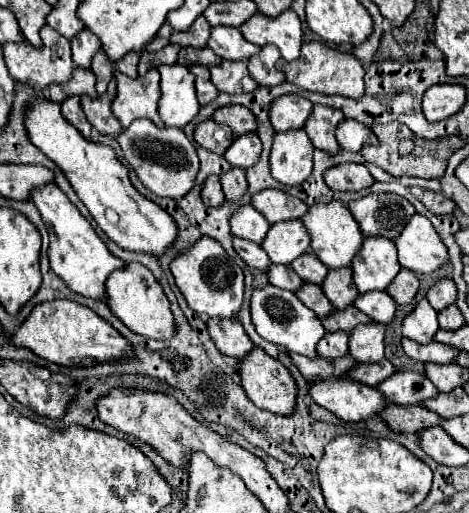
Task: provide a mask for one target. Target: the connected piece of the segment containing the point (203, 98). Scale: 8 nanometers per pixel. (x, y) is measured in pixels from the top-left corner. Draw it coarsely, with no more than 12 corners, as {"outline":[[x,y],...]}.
{"outline":[[189,66],[195,74],[197,100],[215,100],[217,88],[209,80],[205,66]]}

